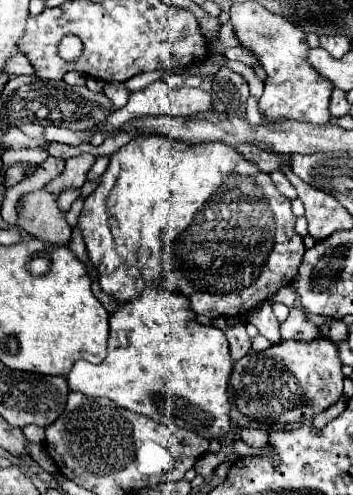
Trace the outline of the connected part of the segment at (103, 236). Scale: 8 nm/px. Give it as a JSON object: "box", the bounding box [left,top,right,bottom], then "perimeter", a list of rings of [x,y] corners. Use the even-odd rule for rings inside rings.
{"box":[78,134,306,318],"perimeter":[[[140,134],[140,136],[132,138],[126,146],[122,146],[120,150],[116,150],[110,156],[110,164],[108,164],[108,170],[100,178],[100,186],[86,198],[84,210],[78,218],[78,226],[80,226],[82,236],[84,236],[88,258],[100,274],[102,290],[106,294],[112,294],[116,300],[126,302],[130,298],[136,298],[148,282],[158,280],[164,288],[174,290],[174,292],[182,292],[190,300],[190,306],[196,314],[210,316],[210,318],[242,316],[242,314],[250,312],[254,306],[260,306],[266,300],[270,300],[270,296],[274,296],[280,290],[280,286],[288,286],[292,282],[292,278],[298,272],[298,266],[302,262],[302,254],[304,254],[306,248],[302,244],[302,238],[294,230],[296,216],[290,210],[290,200],[286,196],[282,196],[278,192],[278,188],[274,186],[272,178],[266,178],[266,176],[268,174],[260,172],[256,166],[252,166],[252,162],[246,162],[242,158],[242,154],[238,154],[232,146],[228,146],[224,142],[190,144],[190,142],[184,142],[184,140],[162,138],[162,136],[156,136],[156,134]],[[222,276],[228,276],[228,284],[218,282]]]}

